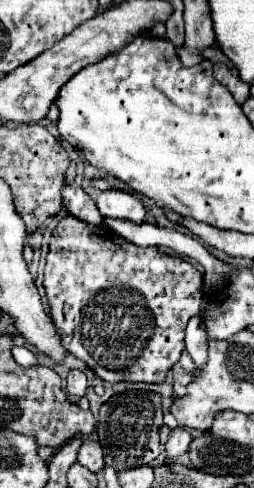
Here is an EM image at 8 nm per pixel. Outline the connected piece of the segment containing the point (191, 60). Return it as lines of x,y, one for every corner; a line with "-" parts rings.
177,48
177,56
183,66
197,66
199,62
203,62
203,54
191,54
185,48

